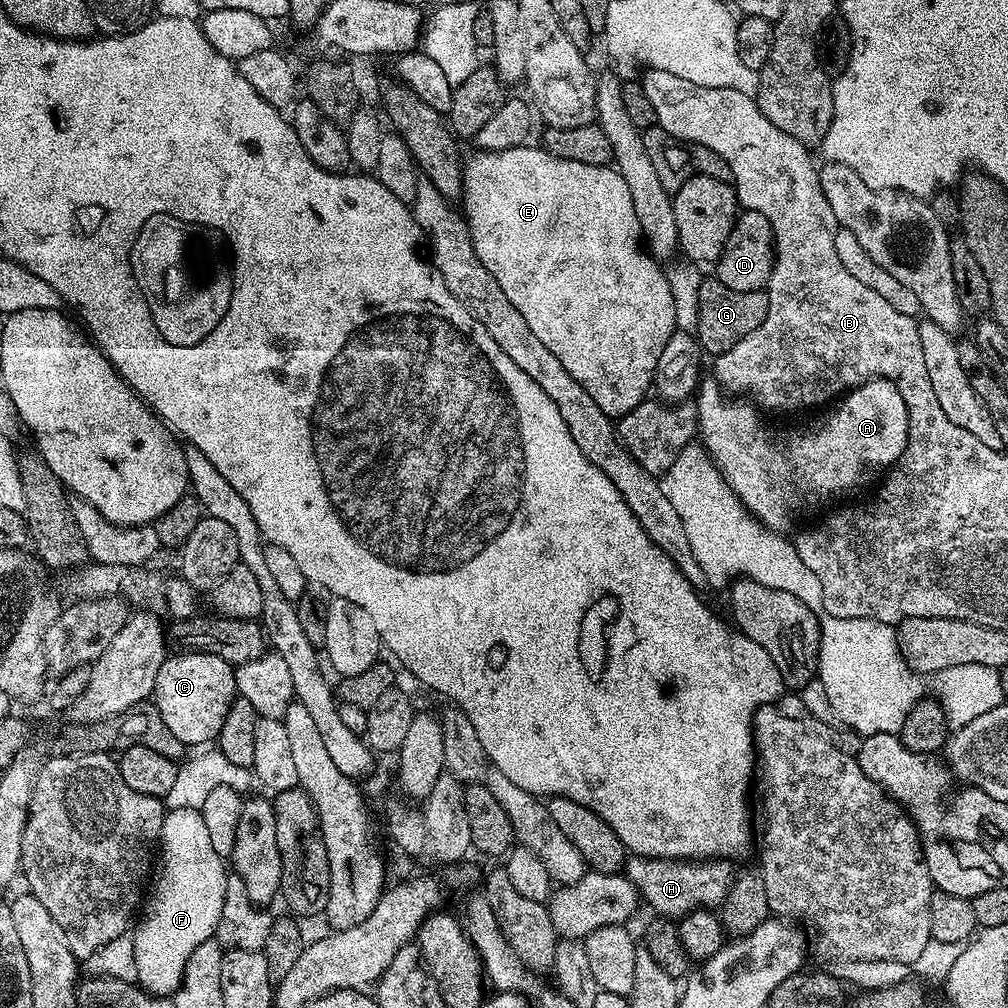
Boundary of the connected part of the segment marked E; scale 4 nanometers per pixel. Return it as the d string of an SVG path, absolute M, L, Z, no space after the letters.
M521 146L510 150L498 150L497 152L477 151L477 156L467 157L464 164L464 190L462 201L464 209L462 215L468 222L470 238L474 242L474 250L478 258L482 258L482 266L494 274L494 282L502 286L502 294L514 302L514 310L526 318L526 326L534 330L535 336L546 345L546 350L570 370L574 382L578 382L602 406L602 410L608 416L619 418L634 410L649 395L656 378L656 367L662 350L666 350L666 342L678 330L674 316L674 295L671 293L669 273L660 268L661 265L652 257L642 243L640 227L638 226L638 214L634 214L634 201L630 198L630 190L622 174L612 166L590 166L586 162L570 162L564 158L558 158L554 154L545 151L542 146L528 148Z

